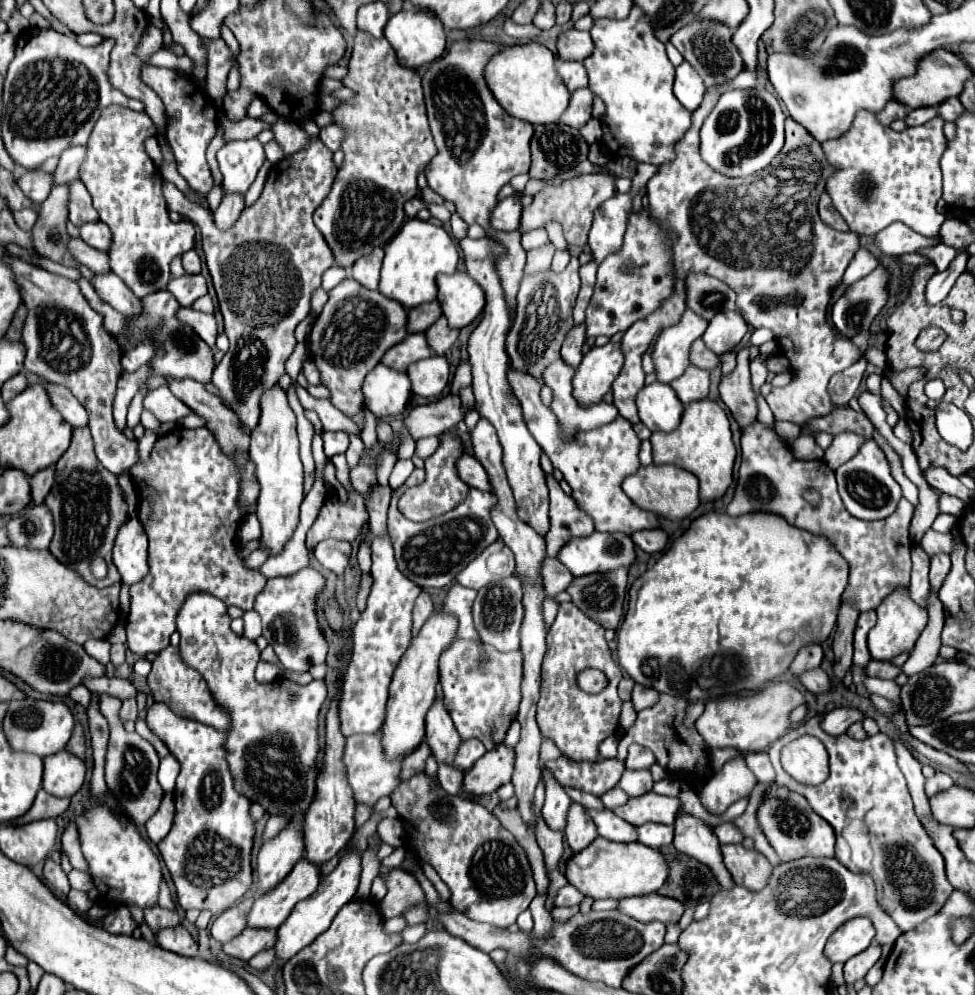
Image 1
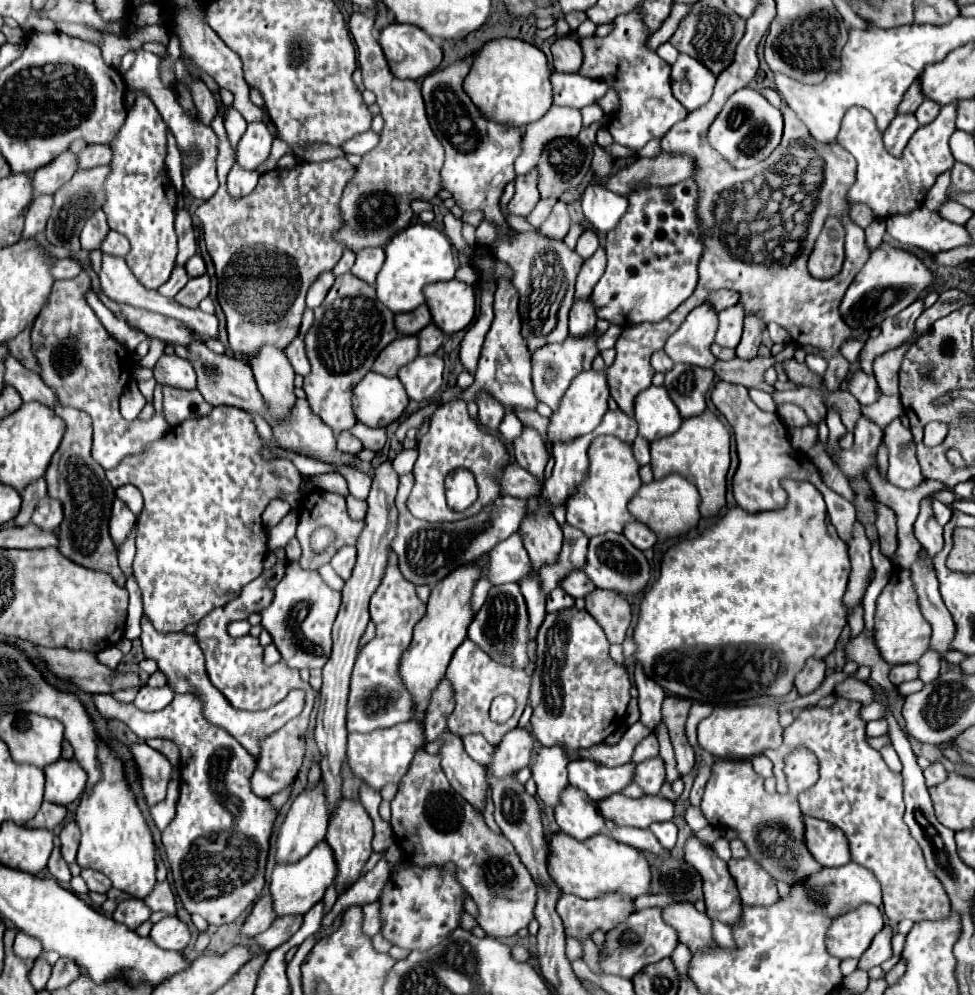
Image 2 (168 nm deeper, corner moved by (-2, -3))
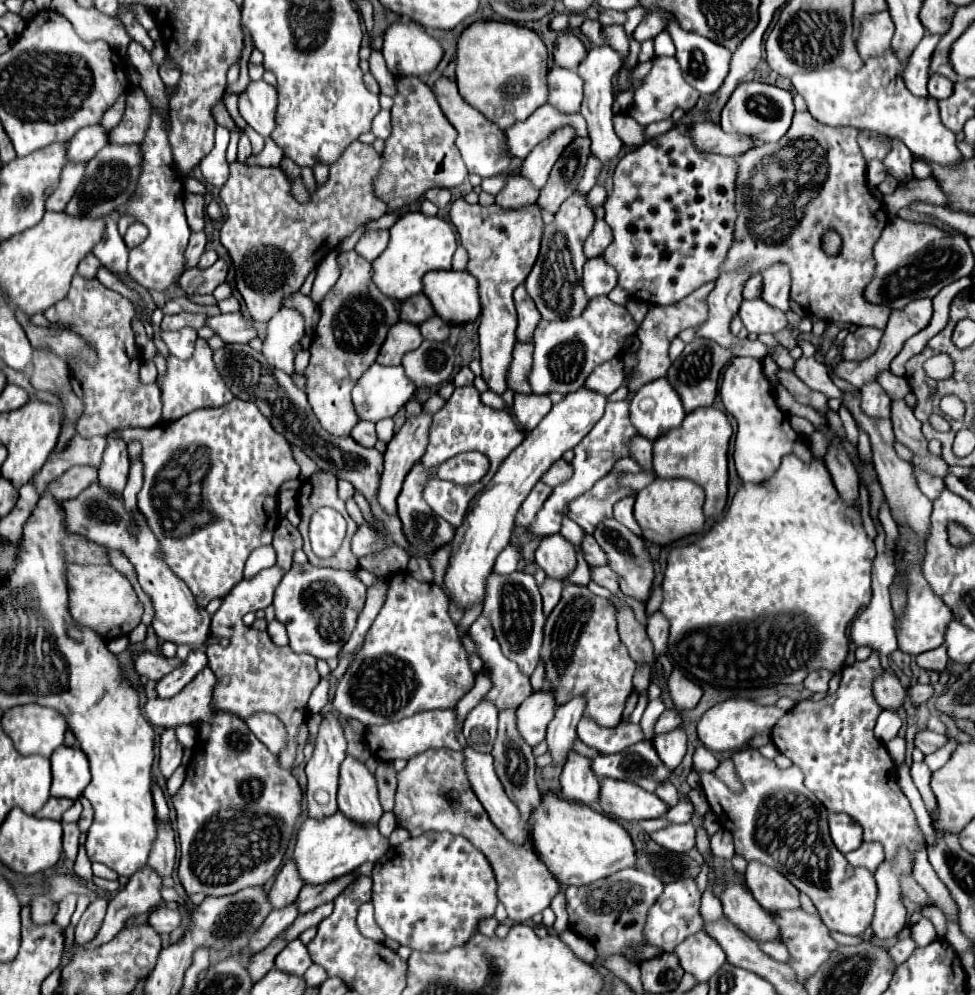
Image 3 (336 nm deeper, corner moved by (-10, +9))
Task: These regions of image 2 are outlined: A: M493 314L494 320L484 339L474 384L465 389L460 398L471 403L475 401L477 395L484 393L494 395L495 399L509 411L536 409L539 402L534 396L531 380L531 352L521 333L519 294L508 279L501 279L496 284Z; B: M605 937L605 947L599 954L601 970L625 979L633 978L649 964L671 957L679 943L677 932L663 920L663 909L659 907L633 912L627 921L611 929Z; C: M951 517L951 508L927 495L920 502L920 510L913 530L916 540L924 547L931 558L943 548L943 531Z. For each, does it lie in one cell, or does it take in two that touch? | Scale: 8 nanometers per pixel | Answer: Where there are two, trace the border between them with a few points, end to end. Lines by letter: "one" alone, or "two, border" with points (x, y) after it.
A: one
B: one
C: two, border (934, 498), (931, 502), (931, 508), (935, 520), (942, 527)

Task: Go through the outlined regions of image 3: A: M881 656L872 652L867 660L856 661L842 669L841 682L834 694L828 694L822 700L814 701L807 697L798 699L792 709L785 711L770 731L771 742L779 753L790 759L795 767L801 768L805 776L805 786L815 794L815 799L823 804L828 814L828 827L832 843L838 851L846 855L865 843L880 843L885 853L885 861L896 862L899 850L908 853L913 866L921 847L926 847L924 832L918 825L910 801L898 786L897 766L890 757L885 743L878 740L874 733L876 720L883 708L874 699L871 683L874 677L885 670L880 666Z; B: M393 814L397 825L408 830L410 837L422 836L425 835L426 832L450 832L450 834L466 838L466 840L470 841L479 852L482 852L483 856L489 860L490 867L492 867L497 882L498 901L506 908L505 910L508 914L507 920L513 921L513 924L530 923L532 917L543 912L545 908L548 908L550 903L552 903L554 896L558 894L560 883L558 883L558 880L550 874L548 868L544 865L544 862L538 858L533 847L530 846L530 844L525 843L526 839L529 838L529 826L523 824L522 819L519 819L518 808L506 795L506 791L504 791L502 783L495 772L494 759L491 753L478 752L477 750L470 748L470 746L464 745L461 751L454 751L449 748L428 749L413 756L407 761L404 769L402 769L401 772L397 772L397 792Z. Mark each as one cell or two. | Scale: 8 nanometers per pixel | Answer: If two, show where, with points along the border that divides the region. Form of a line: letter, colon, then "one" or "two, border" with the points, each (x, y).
A: two, border (829, 813), (845, 813), (861, 828), (864, 841)
B: two, border (461, 750), (462, 768), (466, 779), (486, 815), (512, 841), (525, 844)

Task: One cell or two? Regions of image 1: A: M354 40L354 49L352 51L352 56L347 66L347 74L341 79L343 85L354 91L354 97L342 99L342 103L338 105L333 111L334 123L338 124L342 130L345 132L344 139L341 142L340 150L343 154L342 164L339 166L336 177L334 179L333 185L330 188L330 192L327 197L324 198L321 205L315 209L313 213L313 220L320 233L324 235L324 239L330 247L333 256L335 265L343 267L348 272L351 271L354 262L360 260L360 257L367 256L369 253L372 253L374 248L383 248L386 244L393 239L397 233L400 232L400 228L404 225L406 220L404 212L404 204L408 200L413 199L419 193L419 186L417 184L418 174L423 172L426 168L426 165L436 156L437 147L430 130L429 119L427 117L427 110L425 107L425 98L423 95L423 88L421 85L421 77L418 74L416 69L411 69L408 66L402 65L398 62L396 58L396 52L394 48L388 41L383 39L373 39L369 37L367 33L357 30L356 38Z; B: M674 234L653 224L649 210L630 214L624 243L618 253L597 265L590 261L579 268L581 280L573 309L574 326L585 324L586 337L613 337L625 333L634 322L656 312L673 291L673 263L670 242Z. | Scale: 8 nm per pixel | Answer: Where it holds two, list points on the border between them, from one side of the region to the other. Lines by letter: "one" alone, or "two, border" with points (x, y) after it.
A: one
B: two, border (599, 265), (596, 268), (595, 285), (584, 313), (585, 323)

